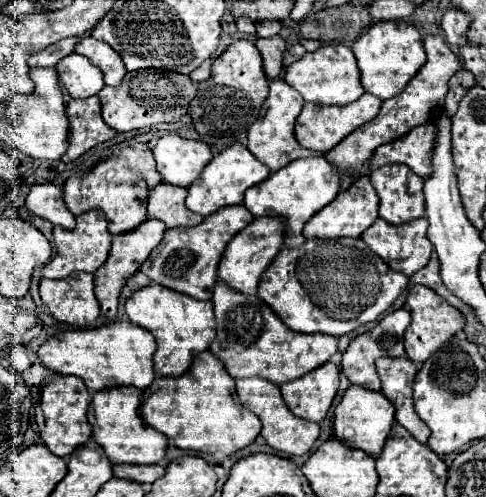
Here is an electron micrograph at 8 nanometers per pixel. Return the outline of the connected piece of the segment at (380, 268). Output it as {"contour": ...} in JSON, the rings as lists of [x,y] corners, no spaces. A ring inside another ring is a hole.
{"contour":[[[311,238],[299,248],[281,248],[275,256],[275,262],[263,272],[257,288],[257,296],[263,302],[269,302],[271,310],[291,328],[297,332],[313,334],[323,332],[331,336],[343,336],[347,332],[357,330],[361,324],[375,322],[393,302],[395,298],[407,288],[409,278],[391,270],[383,258],[371,252],[361,238],[337,238],[337,240],[321,240]]]}

